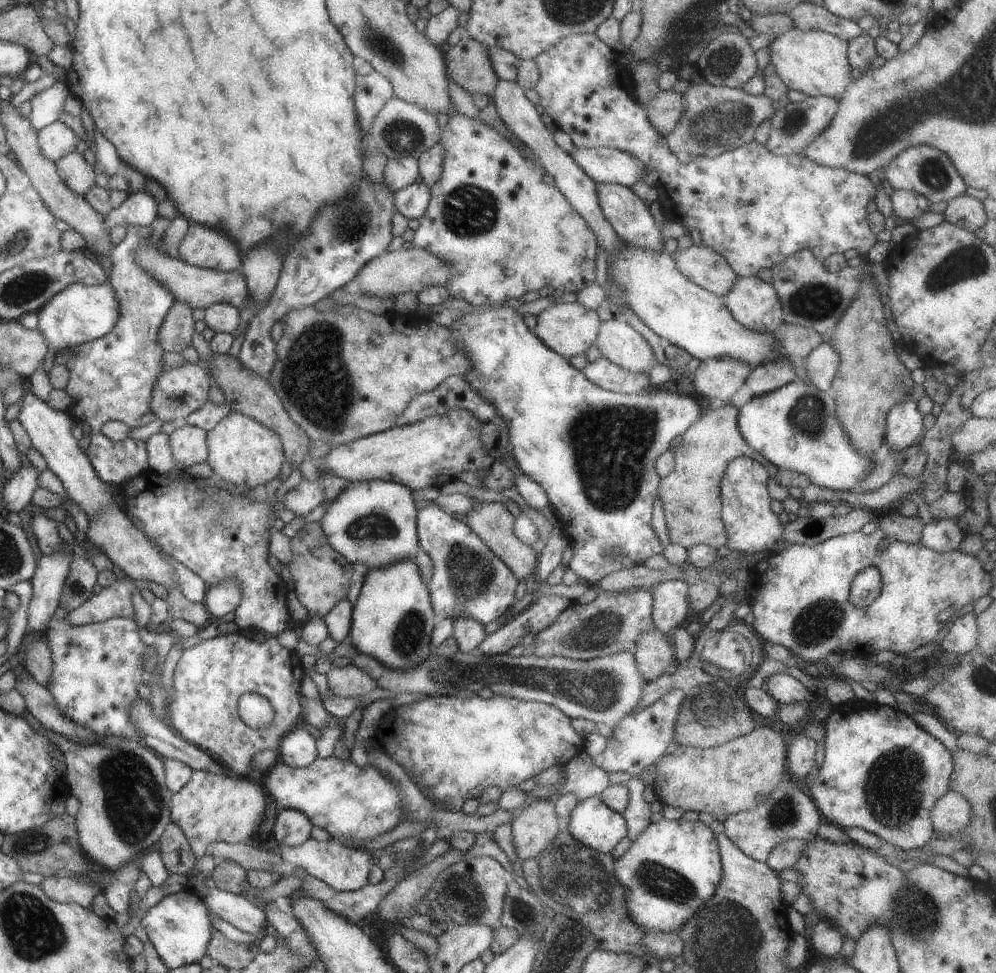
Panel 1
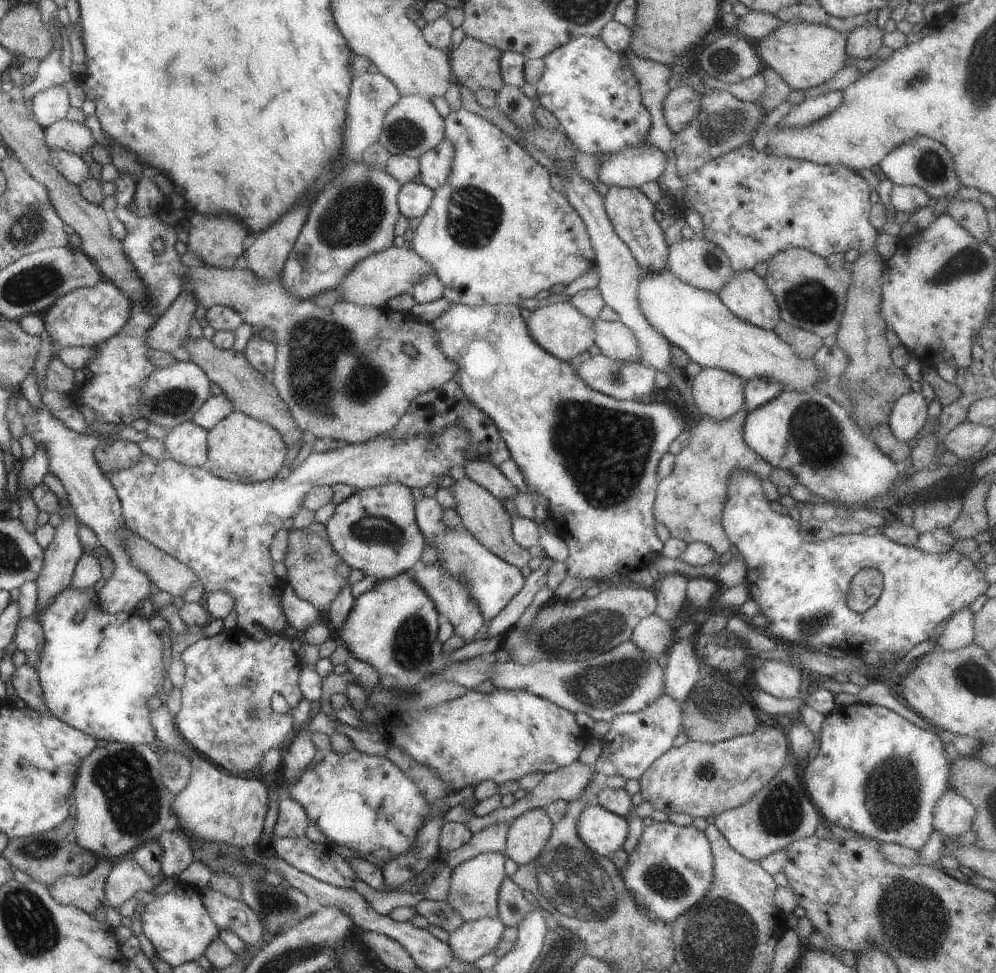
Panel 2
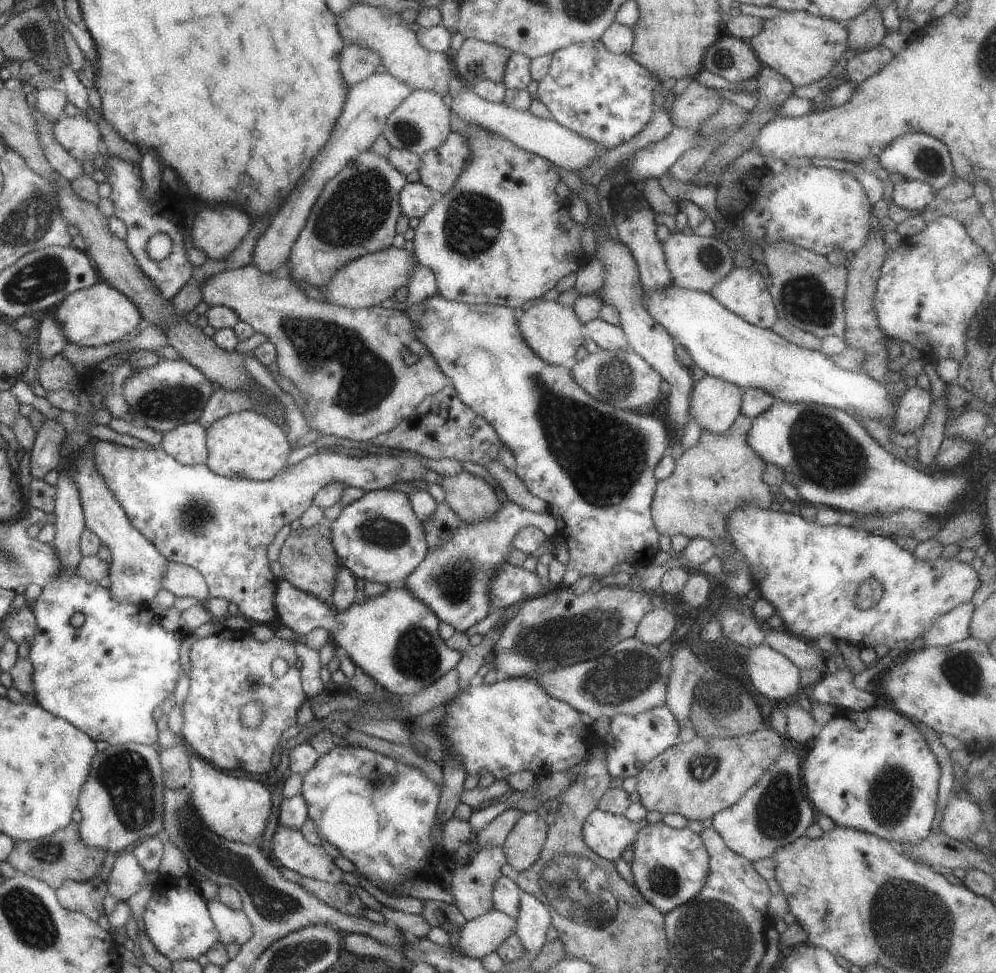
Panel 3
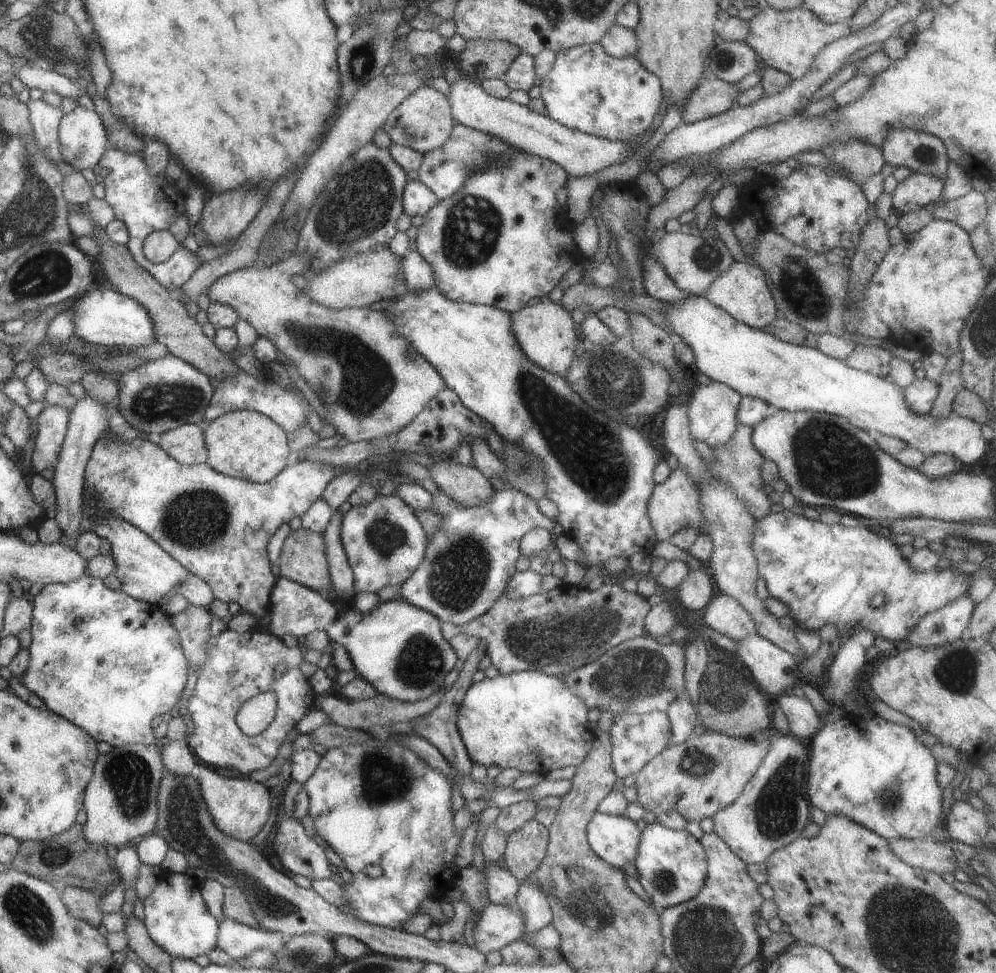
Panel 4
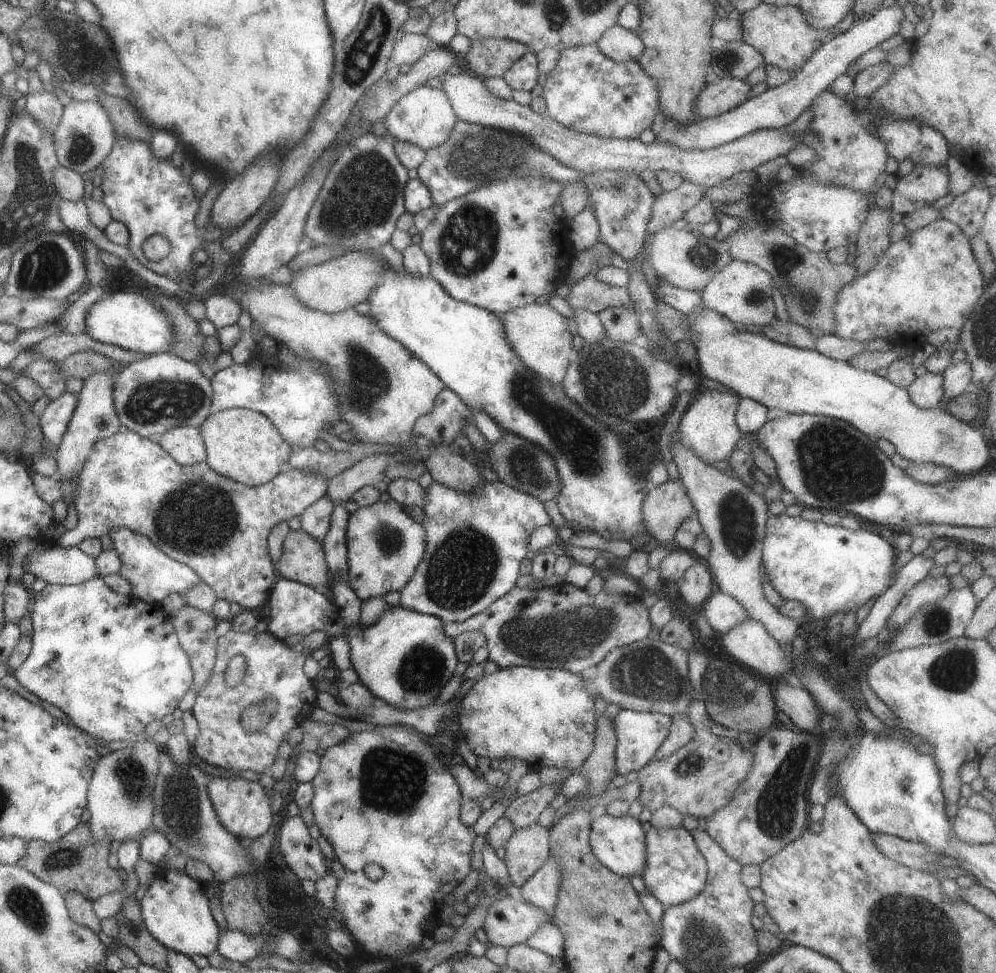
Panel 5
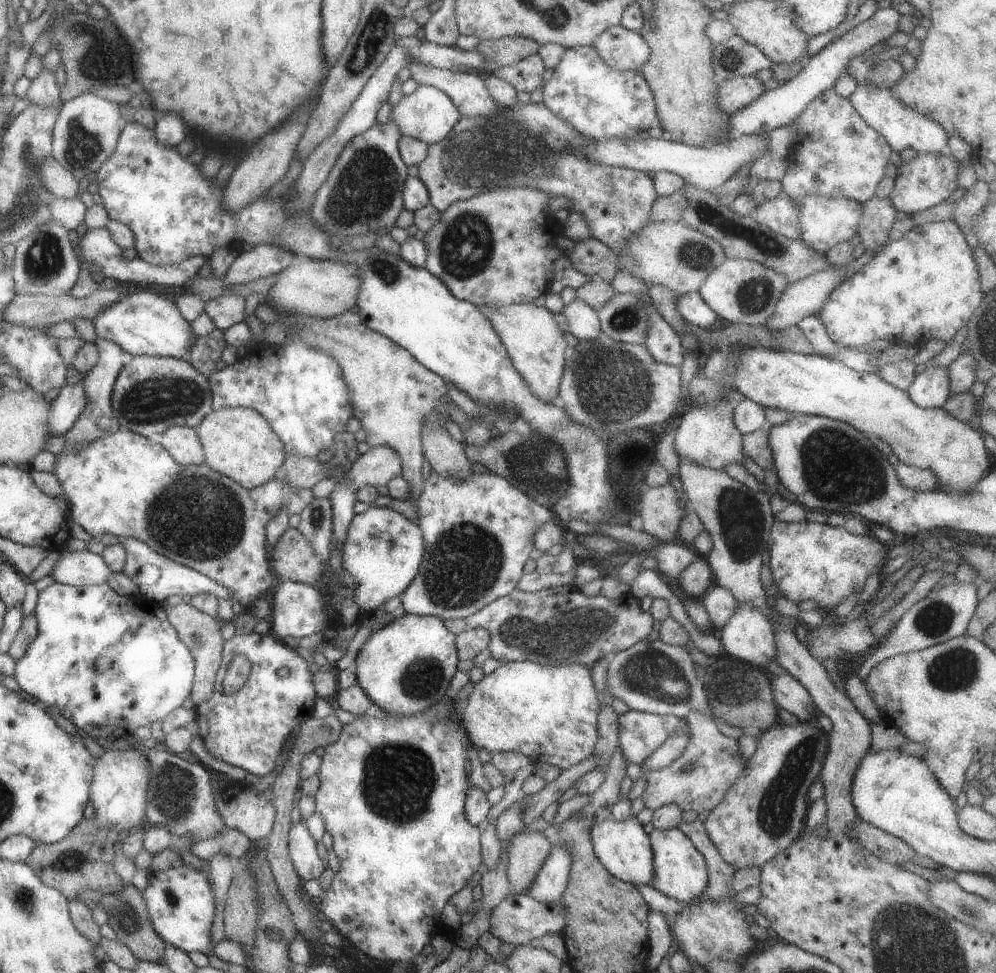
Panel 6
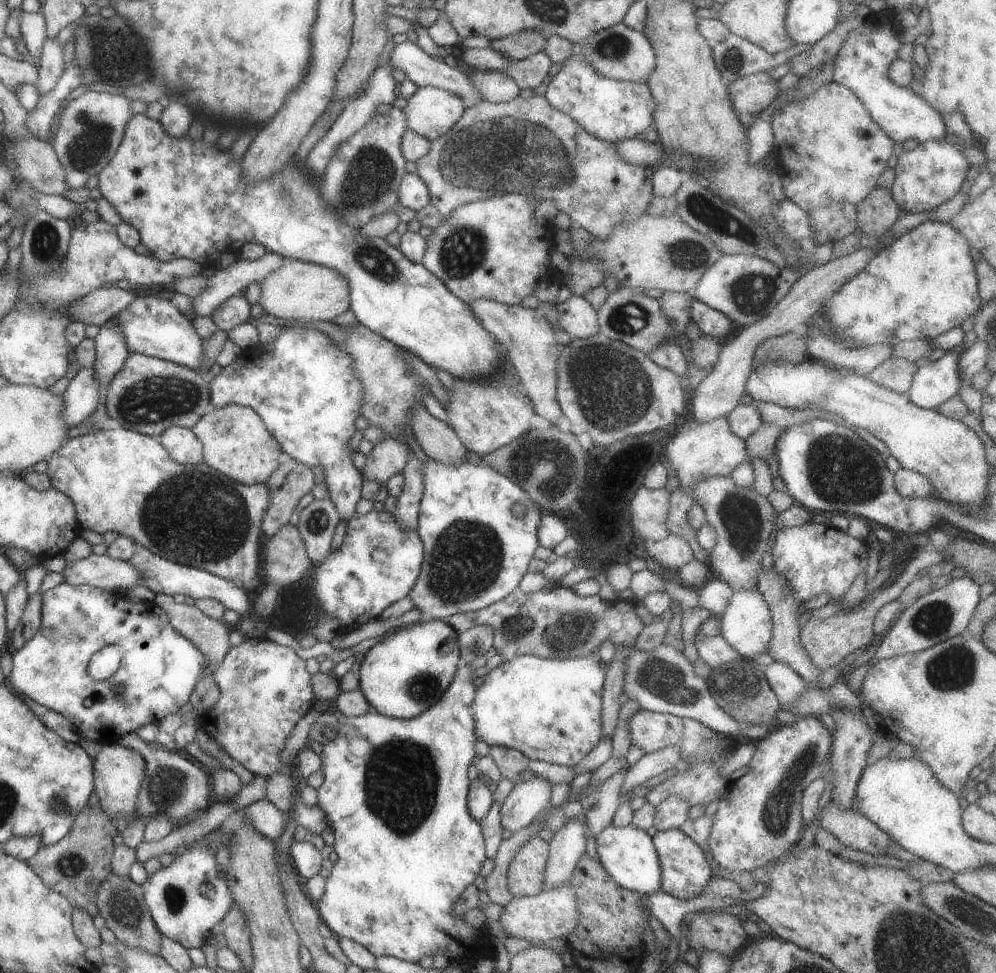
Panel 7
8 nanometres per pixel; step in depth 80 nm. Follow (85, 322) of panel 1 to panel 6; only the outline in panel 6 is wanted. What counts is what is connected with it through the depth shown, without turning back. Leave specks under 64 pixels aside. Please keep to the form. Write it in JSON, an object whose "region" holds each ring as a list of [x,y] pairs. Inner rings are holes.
{"region":[[[147,290],[122,293],[117,302],[105,307],[92,320],[96,338],[114,342],[124,354],[149,355],[187,360],[194,343],[190,323],[184,321],[176,306]]]}

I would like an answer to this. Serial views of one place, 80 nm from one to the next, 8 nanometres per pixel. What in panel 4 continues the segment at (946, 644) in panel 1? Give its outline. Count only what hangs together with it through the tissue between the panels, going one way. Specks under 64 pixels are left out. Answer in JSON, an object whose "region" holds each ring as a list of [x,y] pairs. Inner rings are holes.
{"region":[[[965,594],[923,614],[903,640],[902,647],[942,646],[960,639],[975,606],[975,602]]]}

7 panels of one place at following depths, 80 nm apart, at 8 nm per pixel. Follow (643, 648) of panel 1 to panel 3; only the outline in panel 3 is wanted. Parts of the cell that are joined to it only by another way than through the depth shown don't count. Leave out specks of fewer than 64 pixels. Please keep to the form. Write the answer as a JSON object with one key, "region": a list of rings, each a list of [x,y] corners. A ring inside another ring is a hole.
{"region":[[[660,604],[651,609],[637,623],[633,637],[646,645],[659,646],[677,628],[674,616]]]}

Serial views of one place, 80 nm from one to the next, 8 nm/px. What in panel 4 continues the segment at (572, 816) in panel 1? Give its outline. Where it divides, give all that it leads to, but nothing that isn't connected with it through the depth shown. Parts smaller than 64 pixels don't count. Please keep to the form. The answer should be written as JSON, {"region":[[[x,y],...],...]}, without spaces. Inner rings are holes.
{"region":[[[595,812],[587,822],[585,834],[588,848],[605,864],[623,871],[627,863],[633,864],[639,844],[636,822],[624,815]]]}

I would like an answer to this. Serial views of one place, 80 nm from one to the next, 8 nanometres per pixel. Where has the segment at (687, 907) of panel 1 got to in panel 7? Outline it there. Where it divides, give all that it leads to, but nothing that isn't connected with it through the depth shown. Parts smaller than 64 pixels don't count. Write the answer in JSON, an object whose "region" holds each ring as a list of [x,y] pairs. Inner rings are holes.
{"region":[[[679,829],[656,831],[652,843],[660,866],[660,891],[682,901],[699,895],[712,876],[702,848]]]}

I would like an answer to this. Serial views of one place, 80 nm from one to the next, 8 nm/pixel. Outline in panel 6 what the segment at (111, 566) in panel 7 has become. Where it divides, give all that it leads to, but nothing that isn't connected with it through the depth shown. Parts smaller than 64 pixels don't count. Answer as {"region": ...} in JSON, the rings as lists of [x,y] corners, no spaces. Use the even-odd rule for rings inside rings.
{"region":[[[59,550],[58,561],[56,561],[51,568],[50,578],[55,583],[61,583],[62,585],[98,585],[101,583],[105,583],[106,580],[111,576],[111,573],[115,573],[114,571],[110,571],[108,566],[105,566],[103,559],[94,553],[90,553],[89,551],[67,551],[67,550]]]}

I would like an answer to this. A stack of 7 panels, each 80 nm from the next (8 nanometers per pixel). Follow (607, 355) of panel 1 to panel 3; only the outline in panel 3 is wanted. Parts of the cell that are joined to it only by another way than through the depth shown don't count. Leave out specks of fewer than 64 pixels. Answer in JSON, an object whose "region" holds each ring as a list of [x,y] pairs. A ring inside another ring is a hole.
{"region":[[[599,318],[591,319],[584,323],[586,338],[593,341],[599,349],[609,352],[624,350],[628,344],[622,328],[606,322]]]}

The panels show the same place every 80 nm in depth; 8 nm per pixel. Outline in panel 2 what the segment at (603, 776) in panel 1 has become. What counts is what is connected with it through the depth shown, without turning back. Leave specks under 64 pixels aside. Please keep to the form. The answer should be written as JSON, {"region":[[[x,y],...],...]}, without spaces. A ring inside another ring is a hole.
{"region":[[[577,759],[570,762],[567,766],[557,768],[557,770],[551,771],[543,775],[540,783],[534,786],[526,795],[521,799],[517,799],[513,804],[508,807],[497,807],[493,811],[486,813],[483,816],[476,816],[472,814],[470,818],[463,824],[467,827],[469,832],[472,834],[481,832],[484,828],[491,826],[492,824],[505,823],[506,825],[510,823],[513,819],[516,819],[521,813],[526,810],[534,808],[544,808],[551,802],[555,800],[574,801],[581,796],[581,793],[585,790],[585,787],[591,782],[594,777],[594,772],[592,768],[584,765]]]}

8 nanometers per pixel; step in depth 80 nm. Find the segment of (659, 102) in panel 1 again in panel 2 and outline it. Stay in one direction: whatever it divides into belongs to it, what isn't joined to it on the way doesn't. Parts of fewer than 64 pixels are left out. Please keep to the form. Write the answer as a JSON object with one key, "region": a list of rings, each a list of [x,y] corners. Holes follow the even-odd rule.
{"region":[[[681,84],[668,90],[661,101],[660,111],[670,133],[681,130],[697,114],[698,98],[701,94],[690,86]]]}

